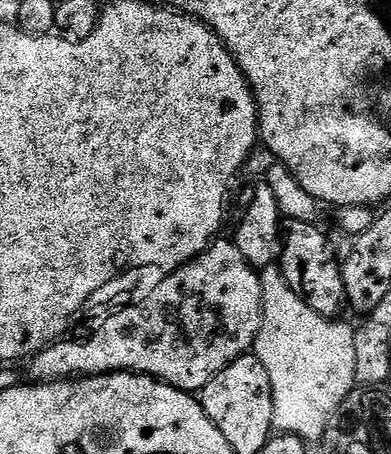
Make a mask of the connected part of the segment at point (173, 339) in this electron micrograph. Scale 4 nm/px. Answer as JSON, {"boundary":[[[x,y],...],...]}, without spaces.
{"boundary":[[[217,238],[212,241],[211,246],[205,249],[205,252],[198,257],[189,259],[186,266],[178,270],[172,268],[162,268],[159,262],[154,262],[150,270],[142,270],[139,276],[125,279],[123,282],[117,282],[113,276],[110,276],[112,287],[105,288],[101,284],[96,284],[97,292],[88,295],[80,303],[80,308],[70,308],[64,306],[64,316],[56,316],[56,326],[58,332],[52,339],[44,340],[40,344],[40,352],[31,357],[32,376],[31,379],[36,382],[47,382],[50,380],[66,380],[69,378],[79,378],[81,376],[106,376],[109,372],[135,372],[141,376],[152,376],[155,380],[162,380],[165,384],[174,386],[183,392],[198,394],[230,362],[234,362],[239,356],[251,353],[256,343],[256,335],[260,329],[260,319],[262,318],[262,282],[260,281],[260,272],[253,268],[250,262],[242,256],[241,250],[231,240]]]}

